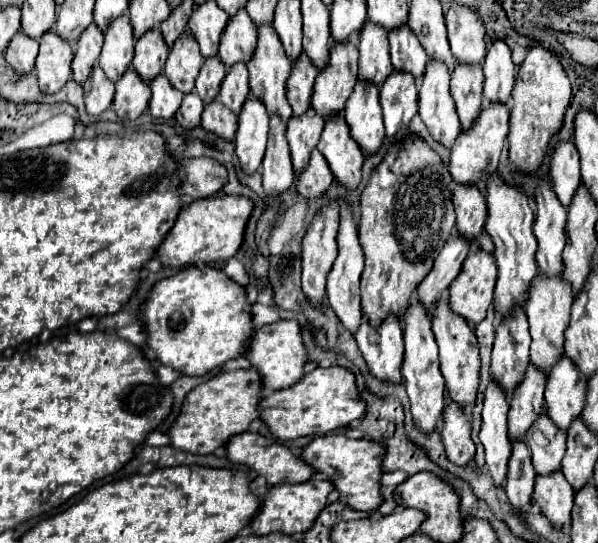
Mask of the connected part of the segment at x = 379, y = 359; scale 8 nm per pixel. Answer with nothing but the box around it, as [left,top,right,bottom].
[354,315,404,383]

